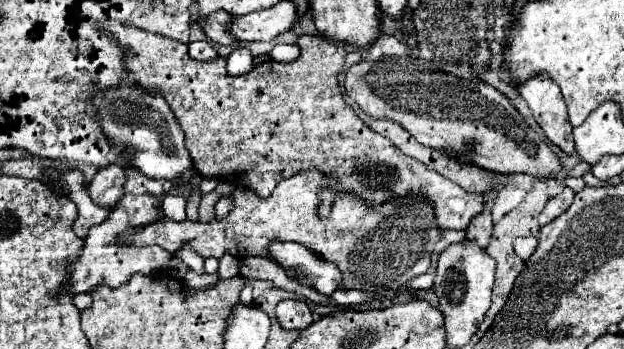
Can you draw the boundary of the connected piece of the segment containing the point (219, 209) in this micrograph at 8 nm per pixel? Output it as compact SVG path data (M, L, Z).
M227 194L227 196L221 196L215 204L215 216L217 218L225 218L229 212L233 210L233 194Z

